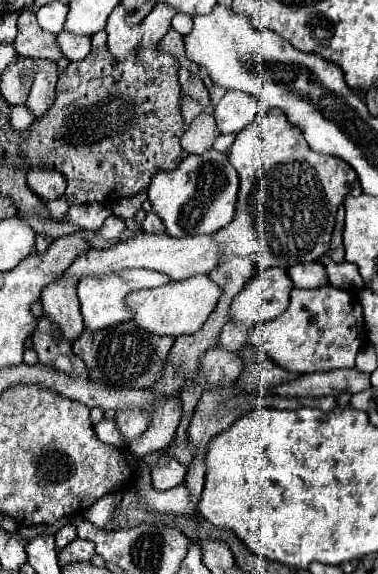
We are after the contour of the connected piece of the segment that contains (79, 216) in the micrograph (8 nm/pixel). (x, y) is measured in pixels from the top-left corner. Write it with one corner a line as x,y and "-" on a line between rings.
74,204
68,208
66,212
66,220
84,228
84,230
90,230
90,232
96,232
104,220
112,214
112,210
104,204
88,204
88,206
82,206
82,204

